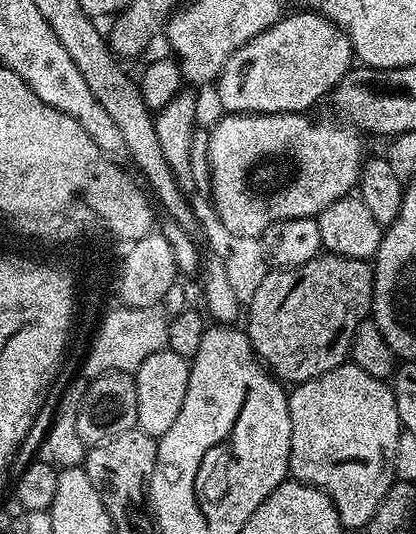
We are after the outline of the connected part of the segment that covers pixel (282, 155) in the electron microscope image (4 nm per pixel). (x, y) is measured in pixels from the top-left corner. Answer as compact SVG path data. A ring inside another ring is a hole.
M227 113L216 123L210 126L209 132L209 155L207 158L211 161L211 190L213 196L213 204L217 215L220 216L221 223L225 223L230 231L236 232L237 235L253 236L262 238L271 226L278 221L288 221L289 219L301 219L302 217L318 218L321 211L325 211L325 207L329 207L329 203L333 203L337 199L348 196L352 192L351 189L360 184L361 174L363 172L363 162L365 154L363 154L364 134L360 132L356 126L350 123L342 123L338 125L335 121L314 121L311 115L307 113Z

